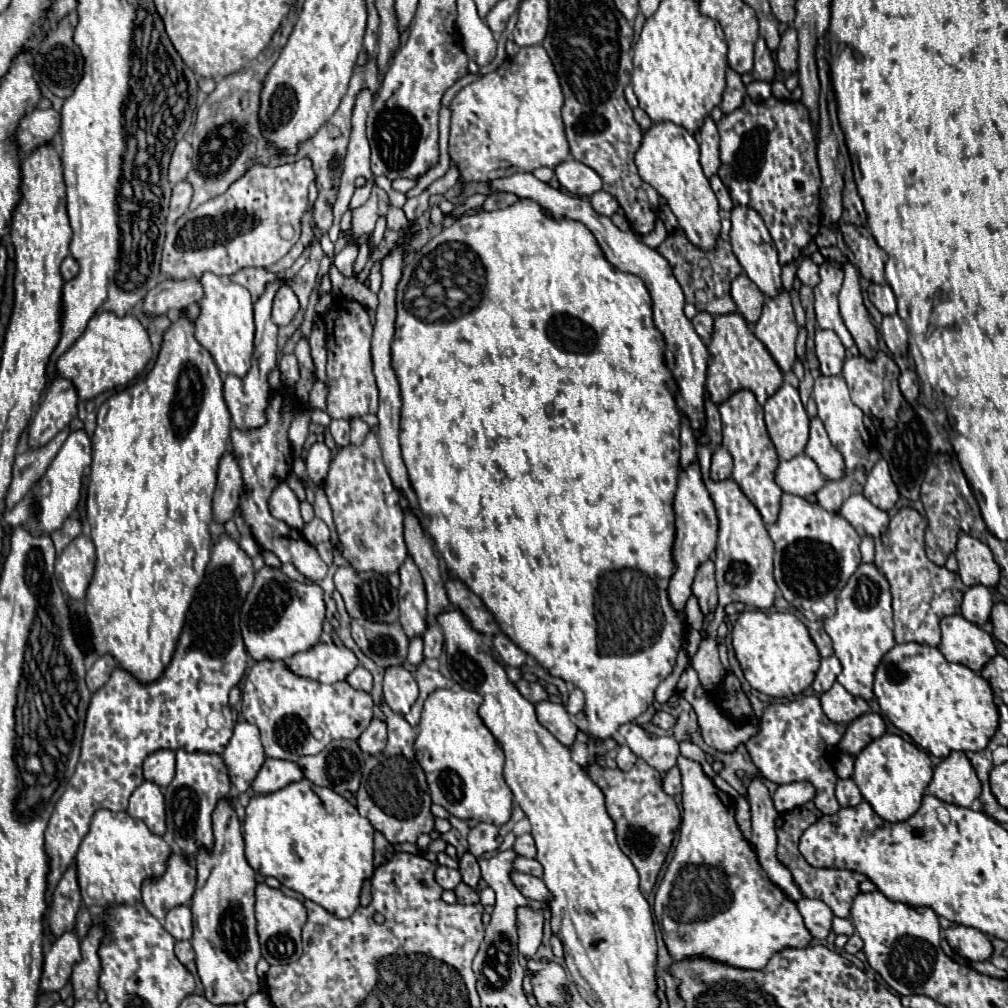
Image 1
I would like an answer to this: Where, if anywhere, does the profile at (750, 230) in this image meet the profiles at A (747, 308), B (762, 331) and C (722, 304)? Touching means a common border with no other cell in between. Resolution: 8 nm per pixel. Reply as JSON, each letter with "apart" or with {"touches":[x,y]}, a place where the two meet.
{"A":{"touches":[755,284]},"B":{"touches":[774,296]},"C":{"touches":[736,257]}}

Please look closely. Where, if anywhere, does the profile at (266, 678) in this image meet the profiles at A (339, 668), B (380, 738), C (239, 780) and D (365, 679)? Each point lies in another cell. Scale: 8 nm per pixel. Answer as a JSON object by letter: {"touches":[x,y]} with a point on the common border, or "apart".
{"A":{"touches":[311,678]},"B":{"touches":[365,729]},"C":{"touches":[259,735]},"D":{"touches":[356,688]}}

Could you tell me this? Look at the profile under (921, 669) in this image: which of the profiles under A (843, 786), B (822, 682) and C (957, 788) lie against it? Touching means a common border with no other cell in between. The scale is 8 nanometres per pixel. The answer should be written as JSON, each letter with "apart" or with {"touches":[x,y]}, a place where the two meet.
{"A":"apart","B":"apart","C":{"touches":[950,752]}}

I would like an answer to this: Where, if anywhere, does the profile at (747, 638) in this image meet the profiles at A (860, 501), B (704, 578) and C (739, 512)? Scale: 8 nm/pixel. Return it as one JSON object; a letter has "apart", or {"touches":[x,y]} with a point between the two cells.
{"A":"apart","B":"apart","C":{"touches":[759,608]}}

